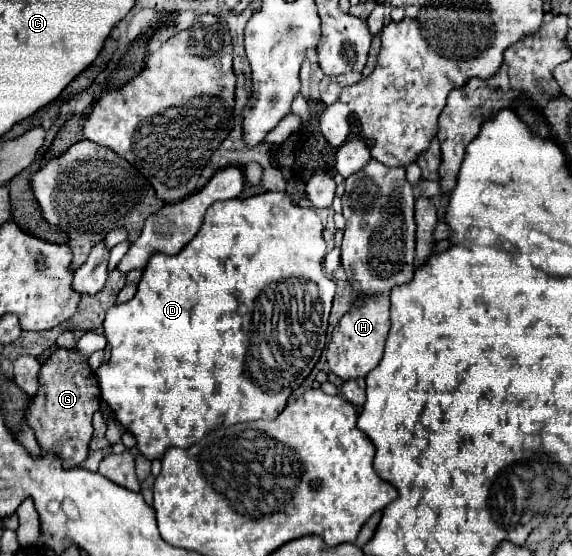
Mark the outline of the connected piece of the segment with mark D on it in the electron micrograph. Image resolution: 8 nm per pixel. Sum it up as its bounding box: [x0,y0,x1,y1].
[96,193,336,461]

